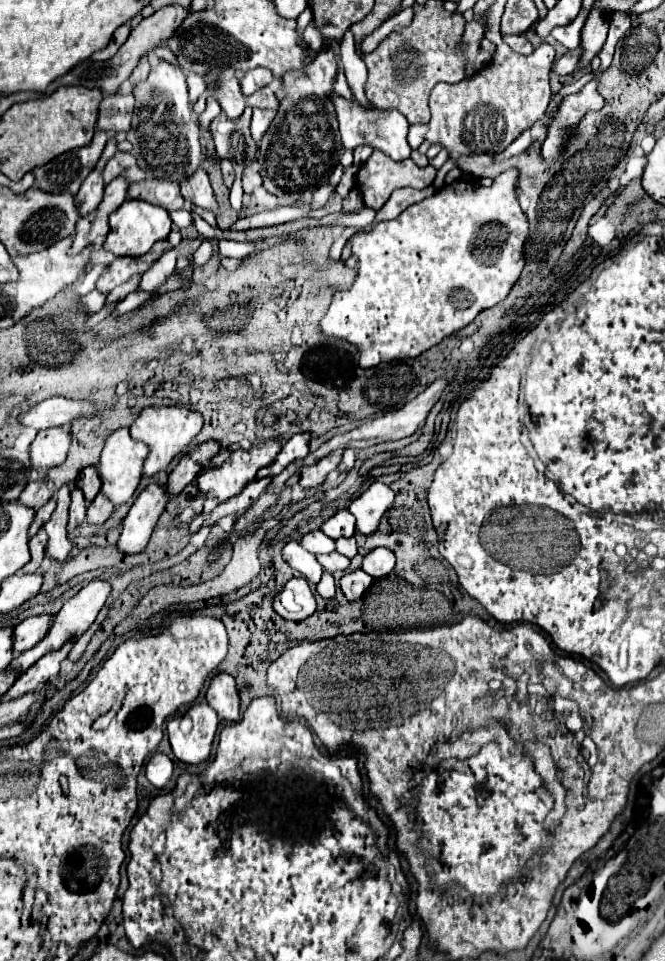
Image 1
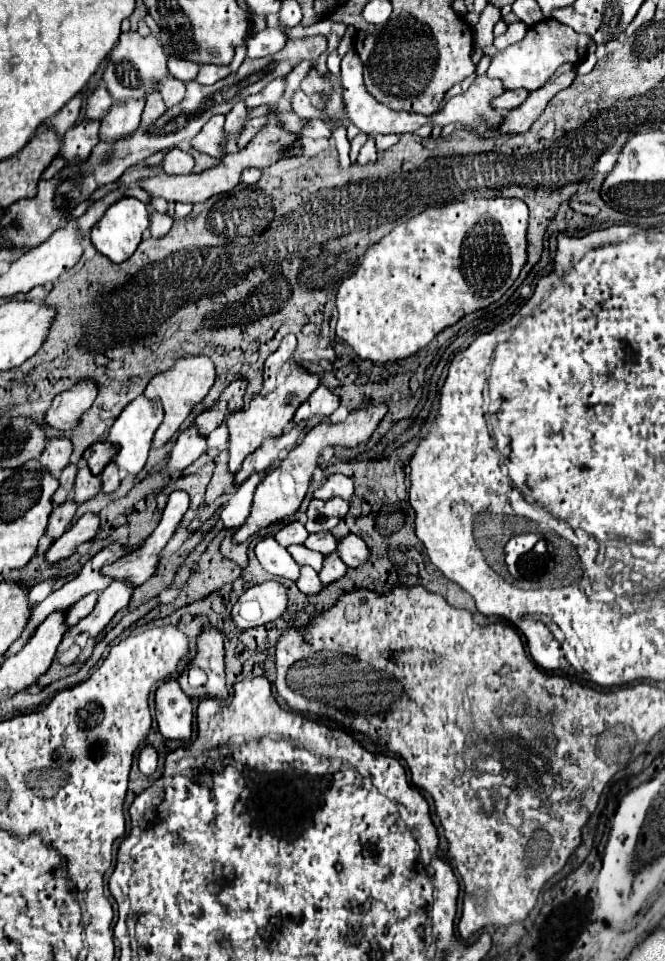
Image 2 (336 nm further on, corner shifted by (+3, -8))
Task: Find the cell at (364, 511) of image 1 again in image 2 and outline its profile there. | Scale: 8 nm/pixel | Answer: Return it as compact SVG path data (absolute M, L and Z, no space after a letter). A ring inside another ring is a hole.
M335 473L335 475L329 475L327 481L313 491L313 497L315 499L331 499L331 495L343 495L343 499L351 499L351 491L353 491L353 483L349 477L341 475L341 473Z

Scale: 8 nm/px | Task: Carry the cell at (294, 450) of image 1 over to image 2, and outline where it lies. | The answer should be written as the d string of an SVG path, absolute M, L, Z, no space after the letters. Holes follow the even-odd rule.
M319 385L315 389L315 395L311 395L311 399L307 399L307 403L303 403L303 407L299 407L299 411L295 413L295 423L299 421L307 421L311 417L329 417L335 409L339 407L339 395L335 395L327 385Z

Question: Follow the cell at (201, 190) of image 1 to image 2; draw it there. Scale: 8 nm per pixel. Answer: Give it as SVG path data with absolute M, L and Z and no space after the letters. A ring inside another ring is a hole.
M169 149L163 157L163 171L171 175L183 175L193 171L193 157L183 149Z

